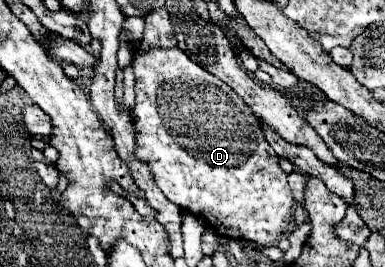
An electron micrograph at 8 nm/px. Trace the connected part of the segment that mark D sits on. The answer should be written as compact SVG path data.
M131 42L131 50L135 72L135 106L131 118L137 132L137 160L149 164L155 184L169 202L203 218L217 236L273 246L293 222L295 200L287 186L287 174L279 166L279 156L265 140L251 108L225 82L197 66L177 46L143 52L141 42Z

